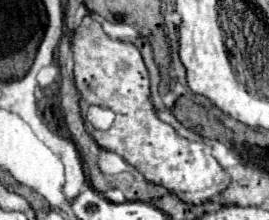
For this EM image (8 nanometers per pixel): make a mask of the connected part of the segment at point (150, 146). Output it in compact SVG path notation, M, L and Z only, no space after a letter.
M84 16L80 26L74 32L72 38L72 52L74 52L74 82L80 92L80 108L86 112L92 104L108 106L116 112L116 120L110 130L100 132L94 130L90 124L86 124L88 132L94 136L98 146L112 150L120 154L124 160L128 160L136 170L140 170L146 180L150 182L160 182L160 186L168 188L174 192L180 200L190 202L190 204L202 204L210 200L212 196L220 194L222 190L228 188L230 176L224 172L224 168L218 164L218 160L212 156L212 148L204 142L190 142L186 138L180 138L176 130L170 124L164 124L158 120L152 104L150 104L150 80L148 80L148 70L142 62L140 50L134 44L112 40L100 26L100 22L92 20L90 16Z

